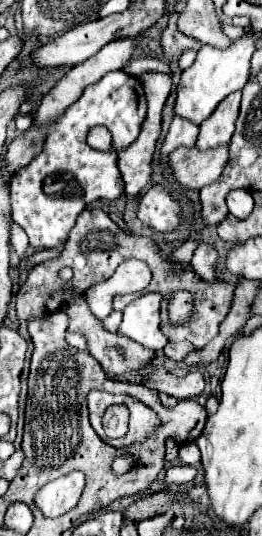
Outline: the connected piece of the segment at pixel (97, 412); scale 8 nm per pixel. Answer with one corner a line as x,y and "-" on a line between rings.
95,391
95,393
89,393
87,405
89,405
89,417
91,417
93,429
95,429
97,435
107,443
105,431
103,431
103,427
101,427
101,417
103,417
103,413
105,413
105,409
107,409
109,405
121,405
121,395
111,395
111,393

